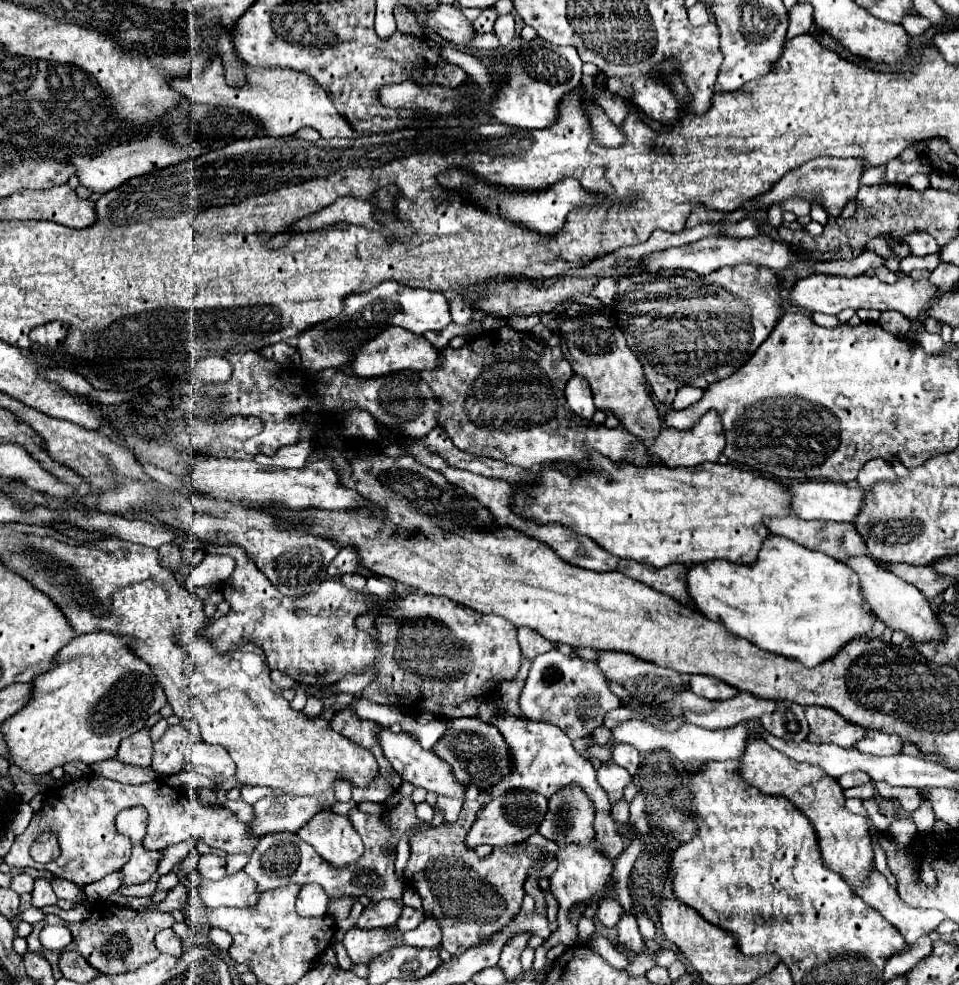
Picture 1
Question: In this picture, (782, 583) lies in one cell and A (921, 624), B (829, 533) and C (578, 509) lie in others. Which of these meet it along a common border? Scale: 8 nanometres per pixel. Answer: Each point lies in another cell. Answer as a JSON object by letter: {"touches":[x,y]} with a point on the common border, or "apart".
{"A":{"touches":[861,589]},"B":{"touches":[808,547]},"C":{"touches":[733,561]}}

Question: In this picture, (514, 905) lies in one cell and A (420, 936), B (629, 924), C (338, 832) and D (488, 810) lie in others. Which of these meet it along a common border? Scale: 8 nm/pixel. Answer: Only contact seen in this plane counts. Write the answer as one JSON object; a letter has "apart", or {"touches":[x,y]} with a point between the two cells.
{"A":{"touches":[438,925]},"B":"apart","C":"apart","D":{"touches":[505,845]}}

